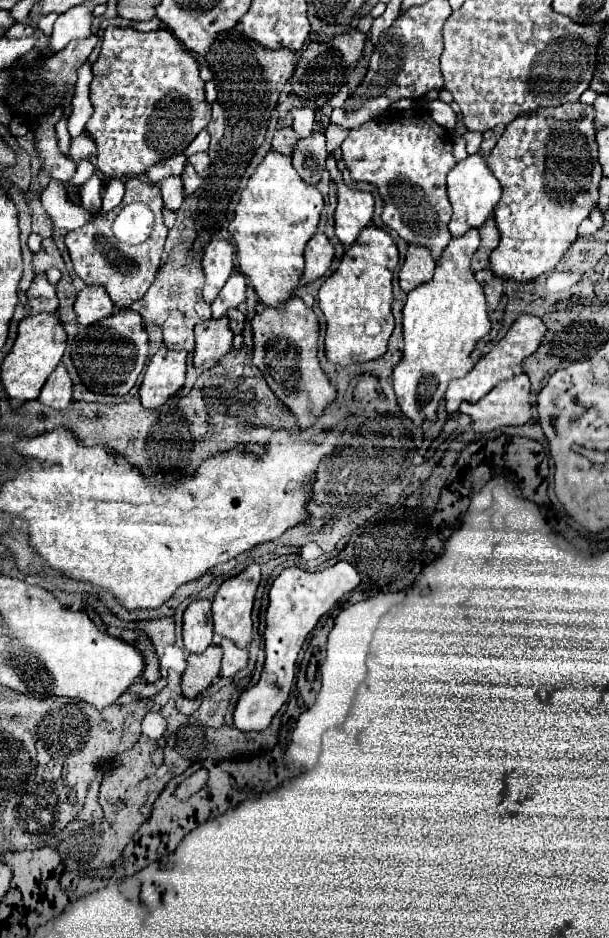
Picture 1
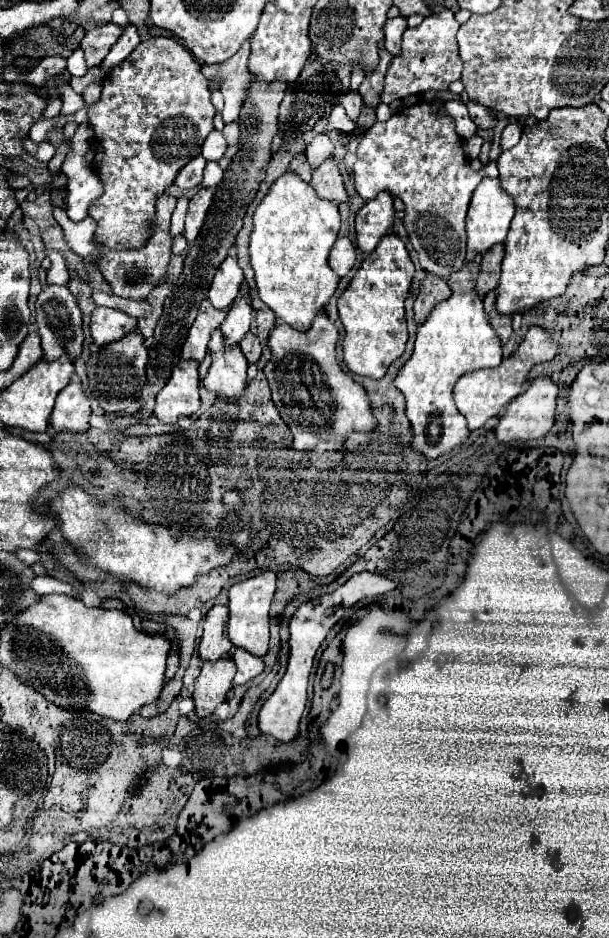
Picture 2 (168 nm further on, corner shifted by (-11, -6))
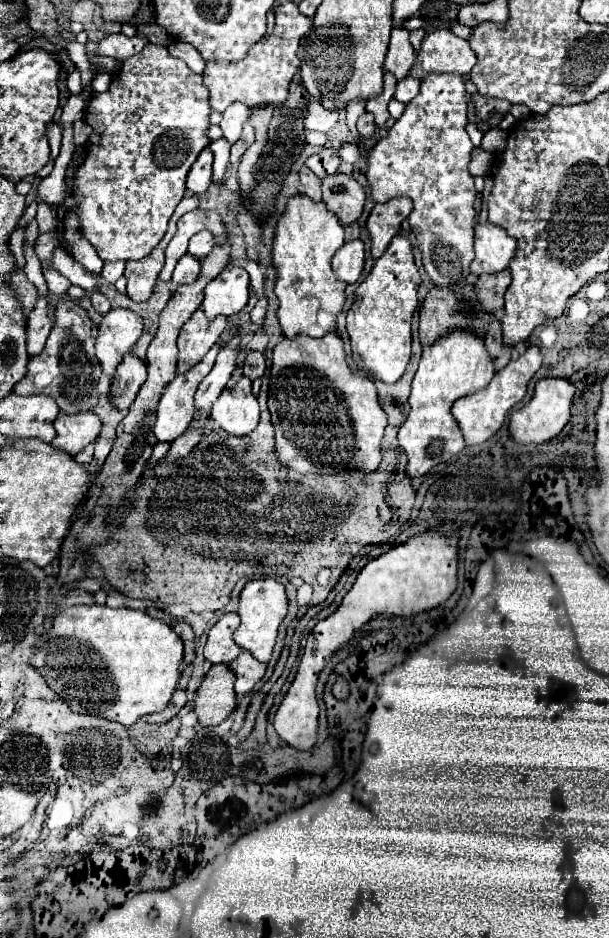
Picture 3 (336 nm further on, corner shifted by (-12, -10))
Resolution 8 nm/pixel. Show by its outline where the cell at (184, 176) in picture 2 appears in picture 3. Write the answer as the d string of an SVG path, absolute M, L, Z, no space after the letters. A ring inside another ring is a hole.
M207 146L201 150L201 154L197 156L195 164L189 170L187 190L191 190L193 194L203 194L211 186L211 164L213 164L213 154Z

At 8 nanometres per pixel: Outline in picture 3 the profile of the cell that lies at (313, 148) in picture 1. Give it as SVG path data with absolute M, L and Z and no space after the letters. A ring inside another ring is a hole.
M333 174L323 180L323 202L341 224L355 224L363 214L365 190L347 174Z

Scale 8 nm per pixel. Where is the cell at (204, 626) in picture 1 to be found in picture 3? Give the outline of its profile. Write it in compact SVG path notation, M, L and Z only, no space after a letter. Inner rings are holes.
M231 612L219 618L219 622L209 630L205 644L205 658L211 664L229 664L241 654L241 648L233 642L233 630L239 628L239 614Z

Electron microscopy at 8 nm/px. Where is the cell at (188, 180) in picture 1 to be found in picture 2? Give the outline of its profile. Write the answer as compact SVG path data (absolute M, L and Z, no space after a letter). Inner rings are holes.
M200 188L198 194L194 194L190 198L190 206L188 206L188 216L186 216L186 230L184 230L184 236L188 240L188 244L192 246L202 224L204 224L204 218L206 218L206 212L210 208L210 202L212 202L212 188Z

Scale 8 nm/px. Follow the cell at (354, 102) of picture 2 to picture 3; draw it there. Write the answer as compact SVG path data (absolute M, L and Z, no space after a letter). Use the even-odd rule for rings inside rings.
M363 112L357 120L357 130L363 138L371 138L375 134L375 120L373 120L373 114L369 112Z

